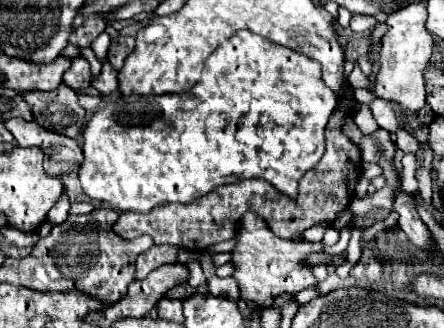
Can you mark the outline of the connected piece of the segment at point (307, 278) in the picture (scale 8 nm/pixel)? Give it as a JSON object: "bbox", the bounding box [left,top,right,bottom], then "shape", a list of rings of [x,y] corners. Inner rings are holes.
{"bbox":[233,212,323,306],"shape":[[[249,212],[241,218],[241,230],[237,232],[237,246],[233,248],[233,266],[235,266],[235,278],[241,286],[241,296],[247,302],[255,302],[257,306],[273,306],[273,300],[281,294],[295,294],[299,290],[311,288],[317,280],[311,272],[311,268],[305,264],[309,254],[321,252],[323,244],[317,242],[295,242],[295,240],[283,240],[277,238],[267,222],[259,218],[255,212]]]}

